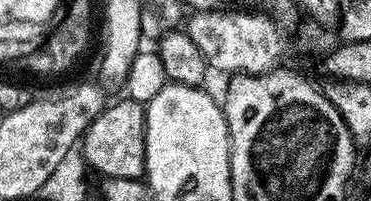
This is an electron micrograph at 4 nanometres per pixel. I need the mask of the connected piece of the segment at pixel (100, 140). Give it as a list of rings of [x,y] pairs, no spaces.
[[[122,98],[123,100],[115,103],[113,106],[108,105],[93,123],[87,128],[81,138],[83,159],[86,165],[93,171],[97,170],[103,174],[102,177],[111,179],[129,178],[130,180],[140,179],[146,168],[144,166],[144,130],[146,128],[146,109],[144,105],[137,100]]]

